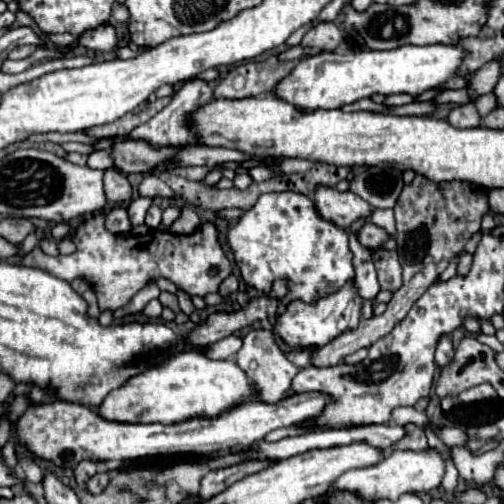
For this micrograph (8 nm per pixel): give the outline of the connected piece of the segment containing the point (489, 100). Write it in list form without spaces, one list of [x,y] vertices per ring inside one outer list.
[[[483,94],[475,100],[475,106],[477,106],[477,112],[485,118],[495,108],[495,96],[493,94]]]

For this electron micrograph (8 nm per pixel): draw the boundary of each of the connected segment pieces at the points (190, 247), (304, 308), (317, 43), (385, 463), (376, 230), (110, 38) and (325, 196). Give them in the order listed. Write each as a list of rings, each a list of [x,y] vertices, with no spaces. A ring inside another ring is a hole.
[[[95,214],[87,222],[83,222],[73,234],[77,252],[69,256],[59,254],[53,258],[43,254],[39,246],[35,248],[35,254],[39,256],[39,268],[67,282],[75,280],[77,276],[89,280],[97,294],[101,312],[123,308],[133,298],[133,294],[137,294],[145,284],[159,276],[171,280],[177,288],[187,290],[191,296],[205,296],[209,292],[217,292],[219,284],[231,274],[231,264],[221,250],[221,244],[217,240],[217,228],[211,222],[205,222],[189,236],[151,230],[145,236],[129,238],[107,232],[103,222],[105,214]],[[211,268],[217,268],[217,274],[211,274]]]
[[[345,284],[339,292],[329,294],[327,298],[319,300],[317,304],[305,304],[305,302],[291,302],[285,312],[277,318],[273,332],[287,342],[291,348],[295,350],[303,350],[303,348],[321,348],[325,344],[329,344],[335,336],[343,334],[345,330],[351,330],[359,324],[361,320],[361,304],[363,298],[357,296],[353,284]]]
[[[319,22],[317,26],[313,26],[301,40],[303,46],[309,46],[313,50],[321,50],[321,52],[333,52],[341,46],[343,42],[343,32],[335,22]]]
[[[427,448],[421,452],[413,450],[395,450],[387,458],[383,458],[377,466],[369,468],[357,468],[345,472],[331,488],[331,490],[349,490],[363,500],[375,500],[375,498],[387,498],[387,500],[397,500],[405,492],[427,492],[433,490],[441,484],[445,476],[445,456],[441,456],[439,450]]]
[[[367,220],[367,224],[361,228],[359,232],[359,242],[369,248],[369,250],[377,250],[377,248],[385,248],[385,250],[395,250],[395,236],[391,236],[387,230],[381,230],[381,226],[373,226],[373,222]]]
[[[103,24],[95,30],[87,30],[79,36],[79,44],[89,50],[115,50],[117,46],[117,34],[111,24]]]
[[[319,186],[315,192],[315,204],[317,204],[319,214],[325,220],[329,220],[345,230],[355,220],[369,218],[369,214],[373,214],[373,206],[369,206],[369,202],[365,202],[363,198],[359,198],[351,190],[339,192],[335,188]]]

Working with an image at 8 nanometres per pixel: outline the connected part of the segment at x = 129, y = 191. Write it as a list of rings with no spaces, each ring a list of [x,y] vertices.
[[[113,168],[105,170],[105,194],[107,200],[111,202],[129,202],[133,196],[133,188],[129,188],[129,180],[125,176],[121,176],[119,172],[115,172]]]

